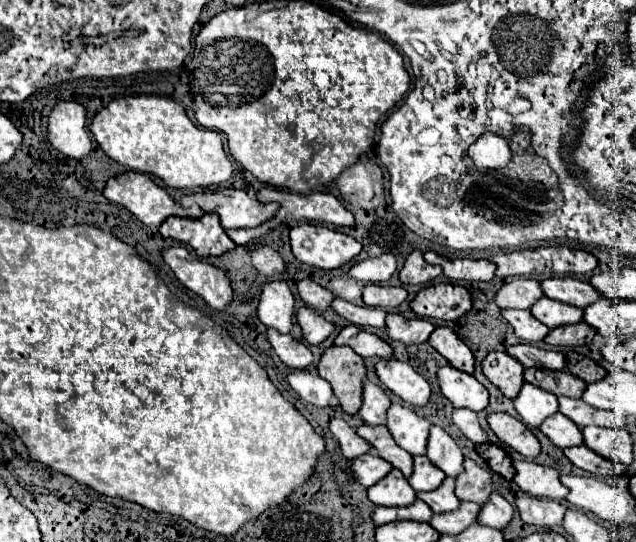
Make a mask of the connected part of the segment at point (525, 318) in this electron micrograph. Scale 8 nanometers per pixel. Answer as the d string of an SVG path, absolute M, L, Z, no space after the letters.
M505 309L503 315L505 315L505 319L513 325L515 335L517 335L519 339L523 339L525 343L539 343L539 341L543 341L543 339L547 337L547 333L549 333L549 329L547 329L541 321L537 321L537 319L531 315L531 311Z

